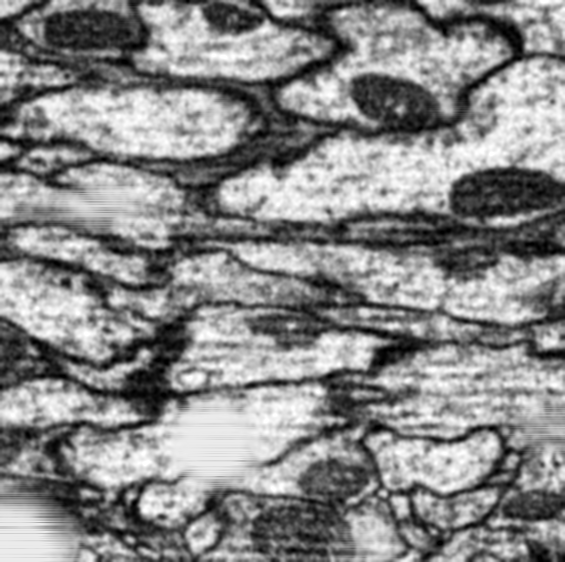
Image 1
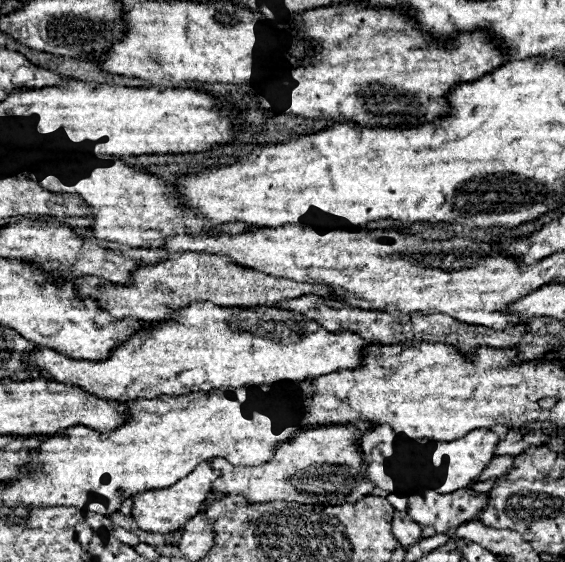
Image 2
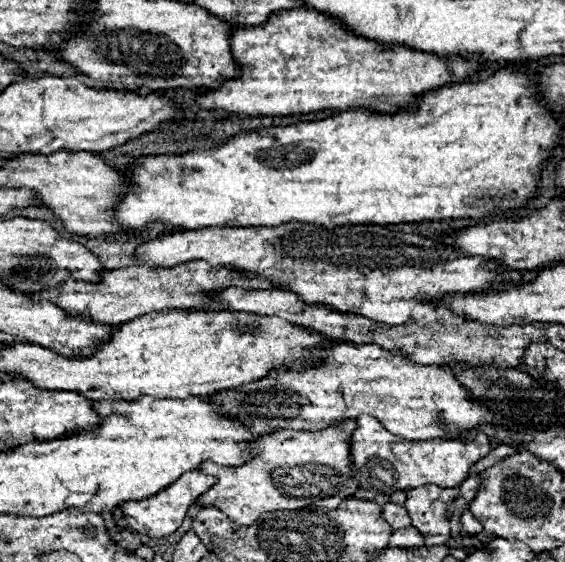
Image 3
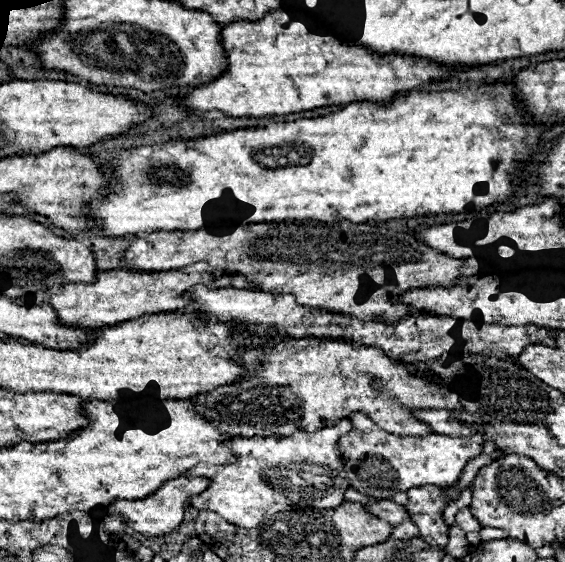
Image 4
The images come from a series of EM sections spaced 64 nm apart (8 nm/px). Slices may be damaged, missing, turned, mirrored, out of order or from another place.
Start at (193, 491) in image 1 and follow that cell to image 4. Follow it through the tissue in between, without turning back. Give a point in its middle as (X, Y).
(159, 514)

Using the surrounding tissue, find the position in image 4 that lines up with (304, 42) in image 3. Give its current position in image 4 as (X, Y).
(304, 42)

